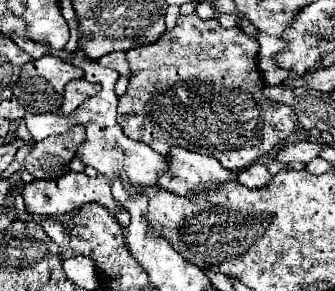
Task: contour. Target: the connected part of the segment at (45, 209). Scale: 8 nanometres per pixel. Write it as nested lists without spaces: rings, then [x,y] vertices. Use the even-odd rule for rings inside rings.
[[[63,174],[61,178],[55,180],[33,180],[31,184],[27,184],[23,188],[23,200],[27,206],[27,212],[33,216],[61,216],[67,214],[87,202],[97,202],[105,208],[109,208],[111,212],[115,212],[119,206],[119,202],[113,200],[111,196],[111,186],[109,186],[109,178],[105,176],[97,176],[97,178],[89,178],[87,174]]]

